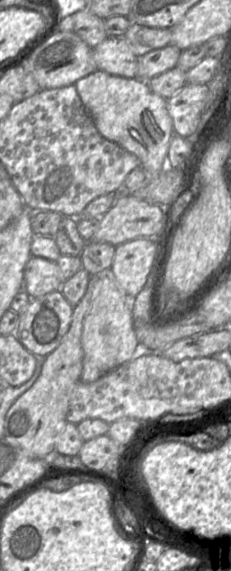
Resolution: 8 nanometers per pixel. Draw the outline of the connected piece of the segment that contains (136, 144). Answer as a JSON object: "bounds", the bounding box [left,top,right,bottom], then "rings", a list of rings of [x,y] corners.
{"bounds":[74,70,174,176],"rings":[[[101,70],[79,79],[74,84],[96,129],[106,139],[134,154],[149,176],[167,166],[167,153],[174,130],[167,99],[154,93],[147,81],[124,78]]]}

